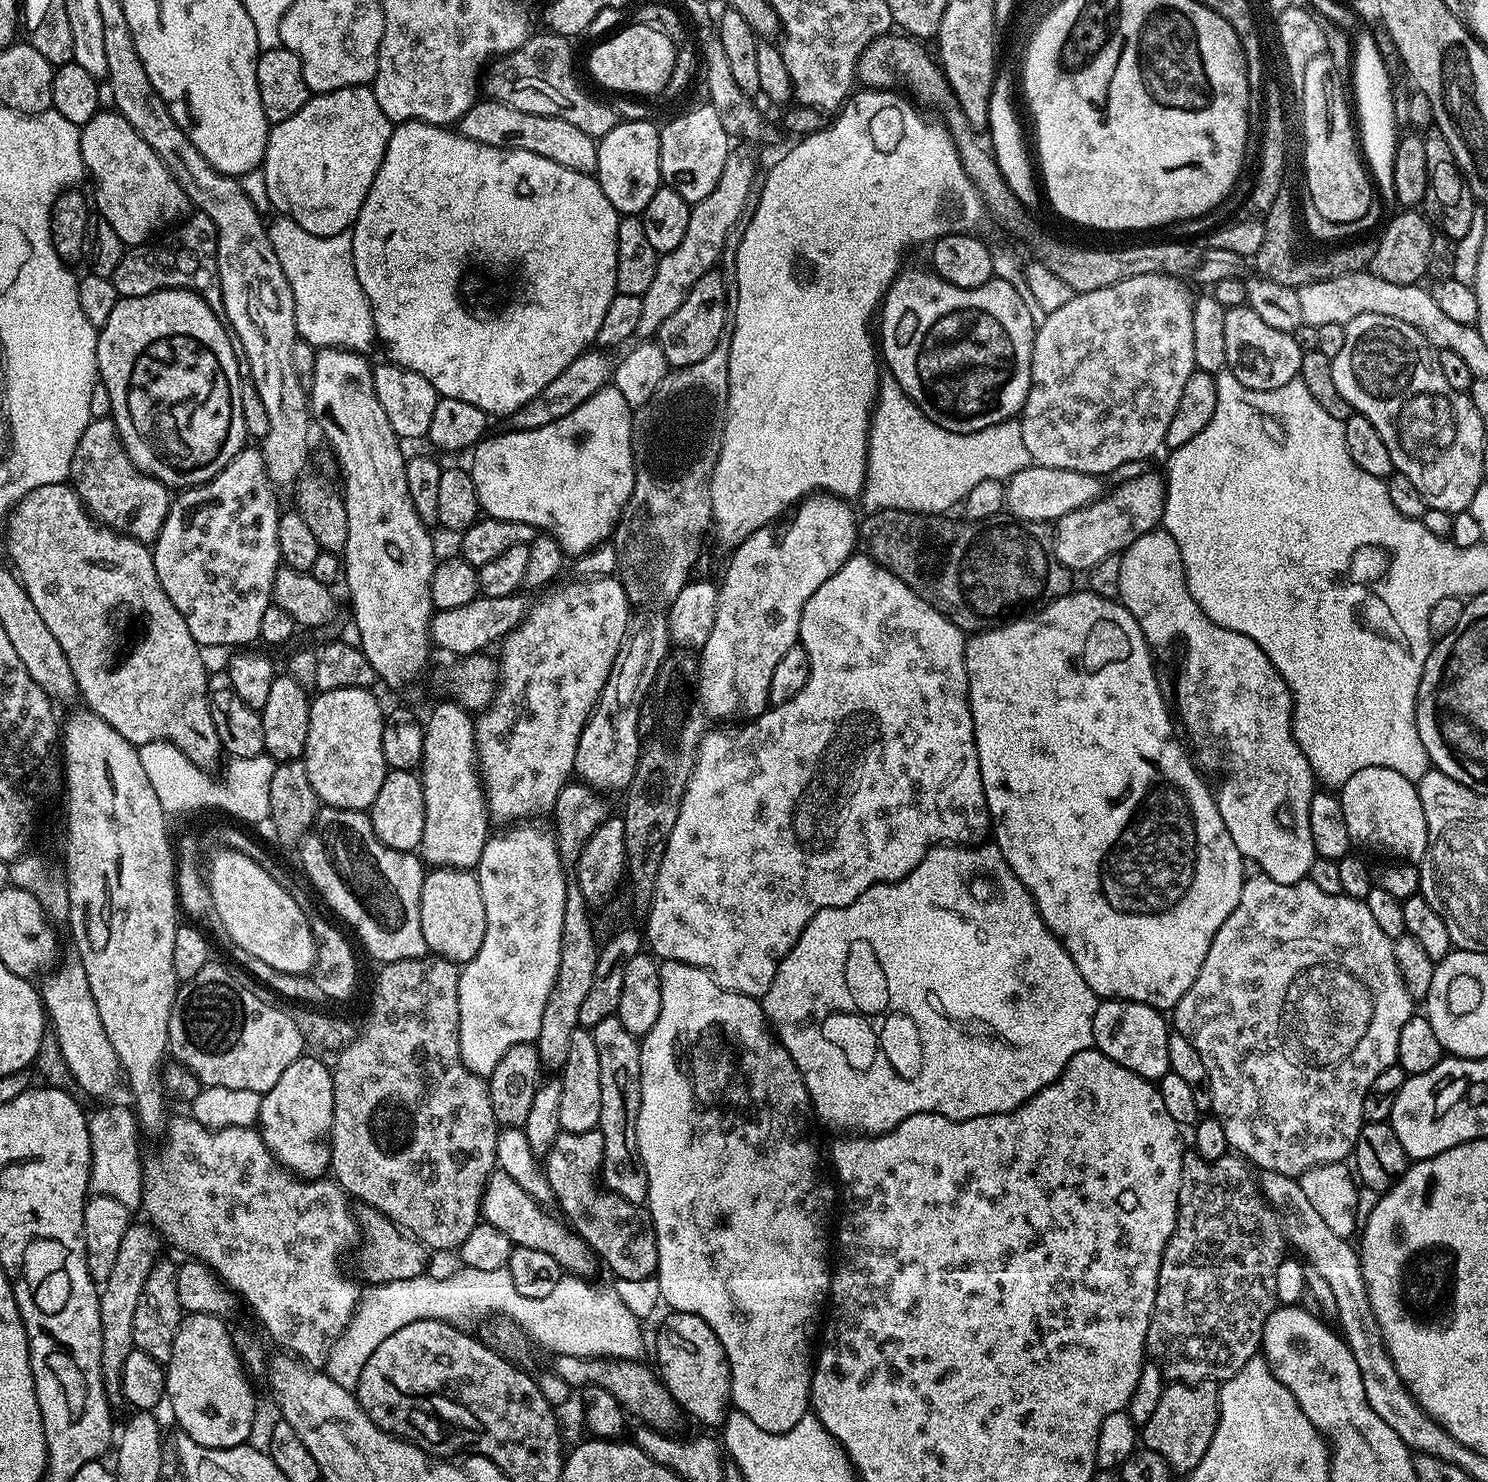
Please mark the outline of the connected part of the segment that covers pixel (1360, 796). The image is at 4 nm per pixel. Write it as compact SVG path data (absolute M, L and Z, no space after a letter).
M1366 766L1339 788L1338 795L1353 845L1385 852L1400 862L1420 862L1427 857L1426 814L1422 814L1420 790L1413 780L1386 766Z

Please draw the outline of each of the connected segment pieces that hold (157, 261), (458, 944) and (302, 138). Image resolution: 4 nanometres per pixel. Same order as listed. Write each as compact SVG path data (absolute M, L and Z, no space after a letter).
M196 212L180 226L177 232L162 237L158 242L152 240L125 251L110 277L117 297L145 296L167 288L186 288L198 293L216 313L223 313L222 290L216 269L214 222L210 222L206 214Z
M433 867L422 882L420 913L422 938L426 938L431 955L463 966L482 950L482 938L486 938L486 906L482 906L482 886L478 886L475 871Z
M359 84L353 88L343 88L333 92L322 92L309 95L306 106L298 110L298 114L290 114L282 122L271 125L268 130L268 145L264 151L264 163L262 173L264 172L264 192L268 195L268 200L277 208L281 217L298 222L302 230L306 230L315 236L333 236L339 232L347 232L352 225L356 223L358 214L362 210L362 202L366 202L366 194L374 182L374 174L378 174L378 166L382 166L382 158L386 154L386 146L392 137L393 123L382 114L382 106L378 106L378 98L374 98L371 87Z

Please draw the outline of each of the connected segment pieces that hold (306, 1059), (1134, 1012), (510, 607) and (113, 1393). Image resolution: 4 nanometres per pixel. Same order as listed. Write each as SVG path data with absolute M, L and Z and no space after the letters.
M305 1054L286 1066L282 1078L261 1098L260 1137L276 1159L301 1178L320 1178L332 1162L334 1082L332 1068L316 1056Z
M1101 999L1094 1014L1092 1043L1102 1054L1106 1054L1106 1058L1118 1062L1118 1066L1126 1066L1126 1070L1134 1070L1134 1074L1158 1082L1170 1070L1170 1024L1160 1016L1163 1015L1157 1009L1133 1000Z
M480 594L475 600L466 602L466 606L454 606L454 610L445 608L432 613L432 643L437 649L445 648L453 652L453 657L463 658L474 652L491 649L491 644L503 641L509 632L515 630L528 615L530 600L527 595L513 594L502 598L490 598Z
M129 1223L126 1234L122 1234L122 1243L118 1245L118 1259L110 1270L110 1278L99 1289L100 1317L102 1318L102 1374L109 1401L121 1399L120 1375L126 1357L134 1347L134 1310L149 1287L148 1279L152 1276L152 1267L160 1256L162 1237L151 1223Z

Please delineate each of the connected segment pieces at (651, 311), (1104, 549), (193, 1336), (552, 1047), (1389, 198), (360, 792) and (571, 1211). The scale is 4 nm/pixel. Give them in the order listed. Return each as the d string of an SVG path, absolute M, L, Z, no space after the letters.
M743 140L729 149L718 184L702 202L691 207L689 223L682 242L674 250L663 253L657 259L654 279L640 299L642 311L636 332L639 337L650 338L659 333L662 322L682 304L694 282L715 267L724 247L726 234L737 227L736 222L746 206L746 199L751 199L750 190L760 160L758 149L759 145L755 141Z
M1147 470L1141 477L1115 485L1092 504L1055 521L1056 537L1050 543L1050 552L1054 559L1073 573L1084 574L1098 562L1102 562L1102 558L1123 553L1130 542L1134 542L1134 538L1142 538L1142 534L1161 527L1166 480L1163 475L1155 476L1153 472Z
M194 1312L185 1315L174 1338L170 1358L166 1361L164 1387L167 1403L172 1403L172 1416L177 1420L179 1431L186 1433L194 1442L211 1448L233 1448L249 1443L252 1423L256 1420L256 1396L252 1393L253 1381L250 1379L240 1353L236 1350L233 1333L216 1314Z
M569 887L566 894L566 914L562 922L562 946L556 985L552 988L550 998L546 1002L546 1010L542 1010L542 1030L538 1030L538 1038L534 1041L541 1065L548 1070L563 1069L566 1053L570 1050L570 1034L578 1026L578 1009L590 991L590 982L594 982L594 966L598 951L598 939L592 933L592 920L587 902L582 898L582 890Z
M1362 30L1354 38L1354 58L1352 60L1352 104L1356 119L1358 142L1366 154L1367 164L1376 171L1378 191L1383 203L1396 201L1394 194L1394 154L1400 130L1395 122L1393 110L1394 83L1390 78L1385 53L1380 49L1377 36Z
M367 688L330 690L320 692L310 703L310 734L306 734L302 759L321 805L363 812L378 798L386 771L382 758L385 709L374 693Z
M599 1130L582 1134L561 1132L544 1158L544 1169L557 1205L560 1204L572 1230L592 1247L599 1263L603 1267L605 1264L616 1280L655 1277L658 1242L652 1221L641 1205L631 1204L617 1192L602 1190L597 1183L602 1166L603 1134Z

